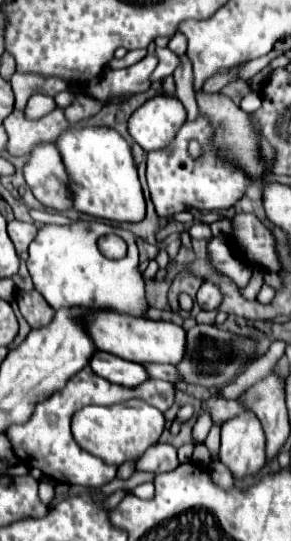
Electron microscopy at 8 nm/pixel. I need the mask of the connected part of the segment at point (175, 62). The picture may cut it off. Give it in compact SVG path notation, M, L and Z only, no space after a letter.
M157 47L157 57L159 57L159 62L153 73L151 73L151 79L149 79L151 83L172 75L180 65L179 57L175 57L168 47Z

